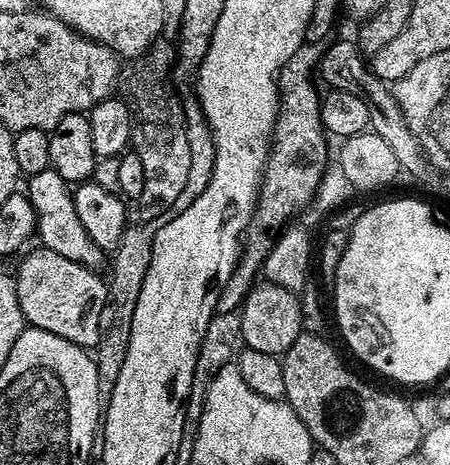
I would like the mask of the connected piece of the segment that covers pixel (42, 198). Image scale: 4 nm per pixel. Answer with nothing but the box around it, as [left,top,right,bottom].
[24,169,107,269]

